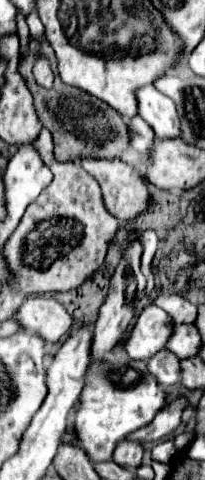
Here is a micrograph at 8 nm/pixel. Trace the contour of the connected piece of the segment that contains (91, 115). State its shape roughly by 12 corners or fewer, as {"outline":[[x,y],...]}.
{"outline":[[31,51],[21,63],[55,159],[117,159],[129,145],[125,119],[65,85],[39,87]]}

